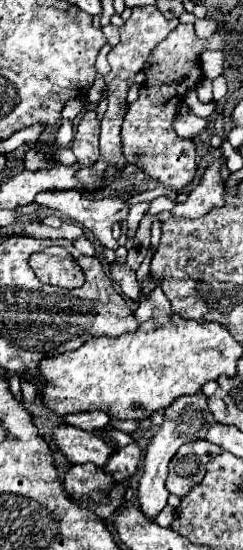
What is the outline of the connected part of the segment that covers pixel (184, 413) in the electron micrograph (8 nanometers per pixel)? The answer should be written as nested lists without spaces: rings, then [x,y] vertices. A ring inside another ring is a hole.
[[[202,391],[194,393],[194,395],[182,395],[174,401],[172,407],[168,407],[168,417],[164,411],[164,423],[158,427],[156,435],[152,437],[148,449],[146,449],[146,457],[144,457],[144,467],[142,467],[142,475],[138,479],[138,487],[136,487],[136,497],[140,503],[140,511],[148,517],[154,519],[164,507],[166,507],[166,499],[168,499],[168,491],[164,487],[166,475],[168,475],[168,461],[174,457],[174,453],[188,441],[196,441],[204,437],[204,431],[200,431],[202,427],[196,427],[196,401],[206,401],[206,395]]]

